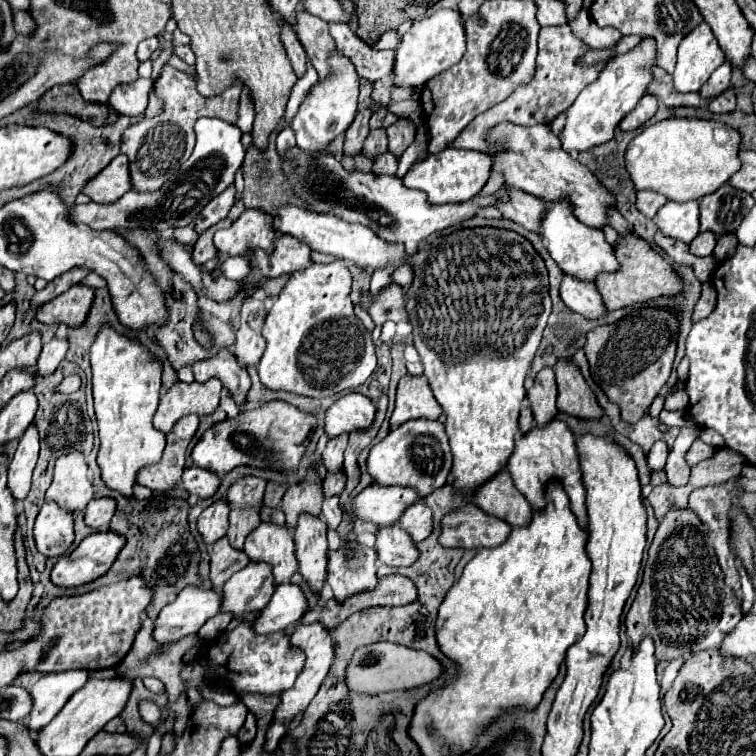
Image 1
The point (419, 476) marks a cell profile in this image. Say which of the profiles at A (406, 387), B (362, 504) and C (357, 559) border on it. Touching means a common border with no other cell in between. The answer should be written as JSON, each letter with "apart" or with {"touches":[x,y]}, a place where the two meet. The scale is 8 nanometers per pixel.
{"A":{"touches":[414,419]},"B":{"touches":[400,486]},"C":"apart"}

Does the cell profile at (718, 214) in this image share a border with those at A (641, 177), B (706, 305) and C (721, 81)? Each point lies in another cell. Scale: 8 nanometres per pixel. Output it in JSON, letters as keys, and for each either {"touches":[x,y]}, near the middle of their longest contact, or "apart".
{"A":{"touches":[713,192]},"B":"apart","C":"apart"}

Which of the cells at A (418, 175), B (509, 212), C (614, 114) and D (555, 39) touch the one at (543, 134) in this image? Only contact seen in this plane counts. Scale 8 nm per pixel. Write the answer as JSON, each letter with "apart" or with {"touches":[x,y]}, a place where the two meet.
{"A":{"touches":[492,162]},"B":{"touches":[527,192]},"C":{"touches":[563,149]},"D":{"touches":[511,123]}}

